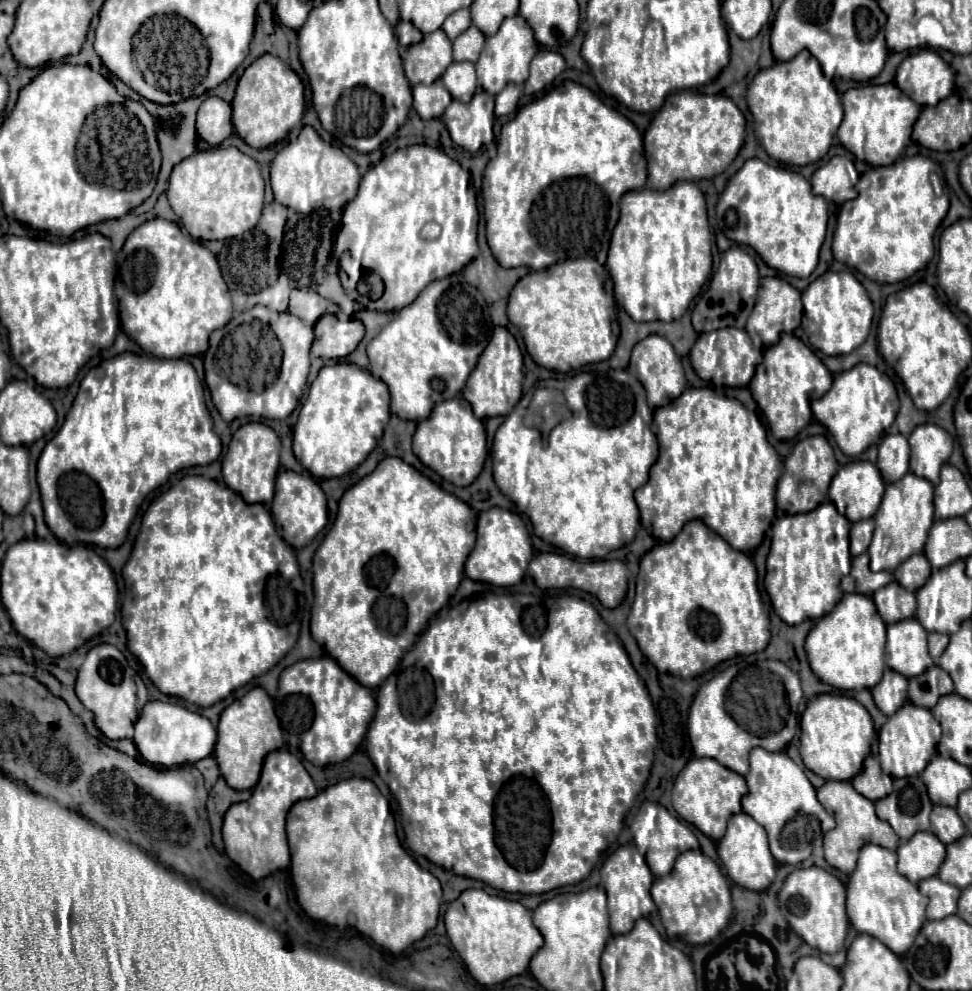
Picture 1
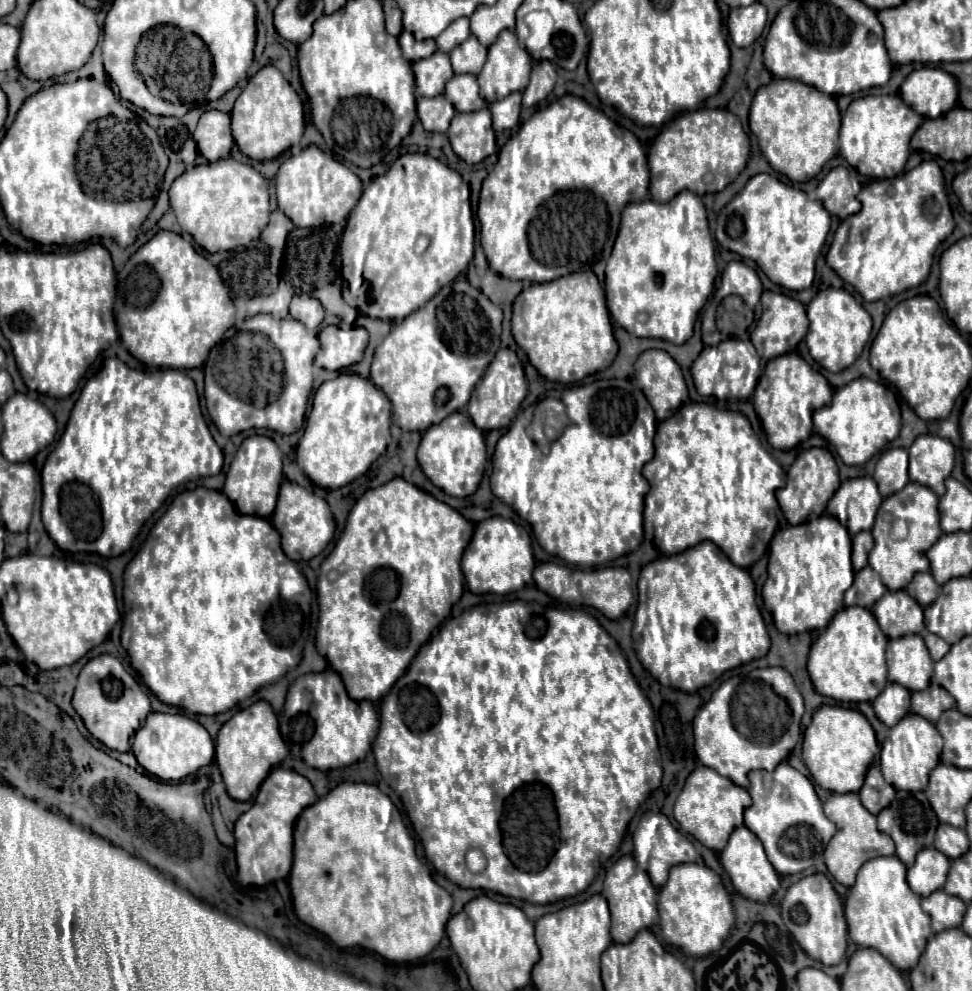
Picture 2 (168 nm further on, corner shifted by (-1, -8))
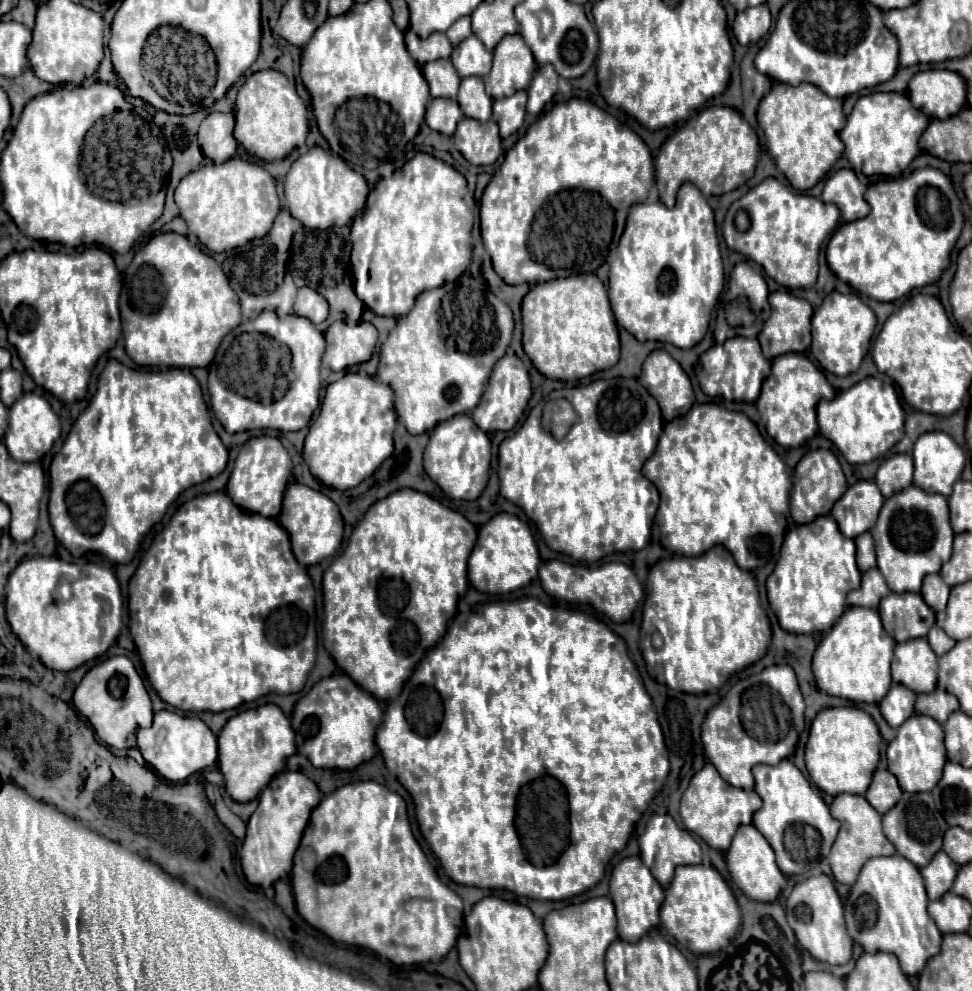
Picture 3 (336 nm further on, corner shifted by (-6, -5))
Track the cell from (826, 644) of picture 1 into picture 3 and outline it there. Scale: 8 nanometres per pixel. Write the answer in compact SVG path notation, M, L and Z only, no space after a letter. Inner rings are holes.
M849 606L835 626L825 634L813 654L813 674L817 688L831 696L851 702L879 702L891 686L891 658L895 648L893 638L885 638L879 612L873 608Z

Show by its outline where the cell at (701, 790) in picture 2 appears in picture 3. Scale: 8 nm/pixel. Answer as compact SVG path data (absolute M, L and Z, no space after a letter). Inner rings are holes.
M707 762L693 778L681 798L681 818L689 832L701 836L711 848L725 852L731 846L731 838L741 824L751 824L753 814L761 808L761 800L753 790L741 790L727 784L717 768Z

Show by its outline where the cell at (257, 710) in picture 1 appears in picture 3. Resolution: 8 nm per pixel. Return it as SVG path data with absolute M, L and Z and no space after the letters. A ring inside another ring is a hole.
M265 704L255 710L245 710L233 716L219 734L219 770L225 776L225 790L235 802L249 802L269 784L269 780L285 770L287 758L295 754L295 732L291 732L289 718L275 704Z

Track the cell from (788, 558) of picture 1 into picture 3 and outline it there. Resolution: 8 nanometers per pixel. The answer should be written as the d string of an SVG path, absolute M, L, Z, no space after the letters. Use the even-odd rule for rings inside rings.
M819 516L819 520L813 520L811 524L795 526L787 532L777 566L767 578L767 596L783 630L795 634L813 634L813 632L829 630L835 624L835 620L839 620L839 616L845 610L847 592L859 588L859 582L861 582L861 572L855 564L855 542L839 532L831 516Z

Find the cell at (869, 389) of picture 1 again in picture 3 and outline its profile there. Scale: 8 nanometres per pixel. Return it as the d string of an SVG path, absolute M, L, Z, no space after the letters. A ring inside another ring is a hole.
M865 378L861 382L857 382L855 386L851 386L849 390L839 392L833 400L823 400L817 406L817 420L819 420L819 433L825 438L829 438L845 456L845 460L849 464L865 464L871 462L879 456L883 456L895 442L899 442L903 438L905 412L899 404L897 392L891 384L885 384L879 378Z

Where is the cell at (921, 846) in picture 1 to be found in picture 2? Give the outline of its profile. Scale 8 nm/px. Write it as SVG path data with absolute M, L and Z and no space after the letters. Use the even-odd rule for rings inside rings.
M934 847L922 849L914 865L908 867L908 885L916 895L926 897L944 887L948 869L950 861L940 851Z

